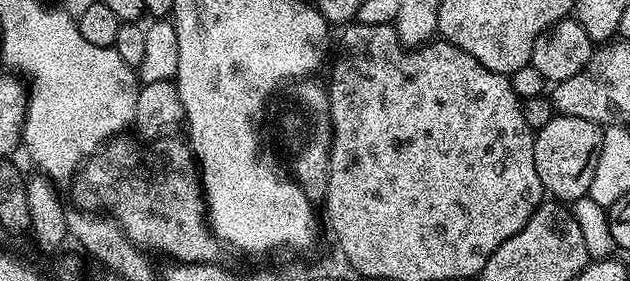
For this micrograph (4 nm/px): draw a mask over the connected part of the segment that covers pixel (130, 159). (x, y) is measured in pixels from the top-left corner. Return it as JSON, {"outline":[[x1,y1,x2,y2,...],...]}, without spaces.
{"outline":[[120,136,111,139,99,153,88,158,79,167,79,173,70,183,71,198,76,207,88,212,102,212,115,219,125,232,125,236,134,246,144,252,156,250,164,254,165,259,177,262,212,262,219,257,221,243,211,231,207,220,207,203,203,200,203,187,197,173,196,163,190,149,179,150,166,162,163,158,155,158,146,166,139,155,140,143,134,137]]}

